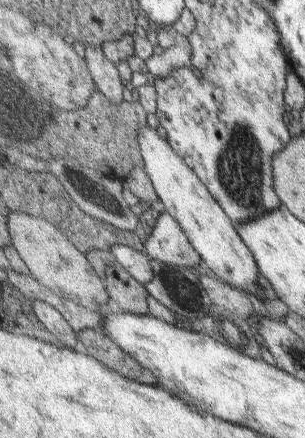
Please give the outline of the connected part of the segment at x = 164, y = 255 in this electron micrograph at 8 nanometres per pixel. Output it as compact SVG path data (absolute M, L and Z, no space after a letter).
M167 210L159 216L143 250L151 259L187 269L202 259L182 224Z

